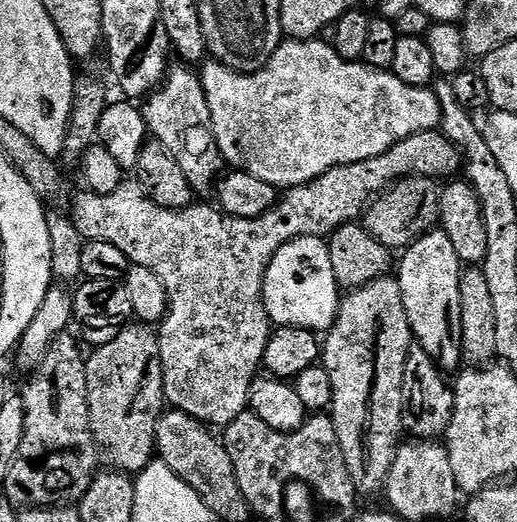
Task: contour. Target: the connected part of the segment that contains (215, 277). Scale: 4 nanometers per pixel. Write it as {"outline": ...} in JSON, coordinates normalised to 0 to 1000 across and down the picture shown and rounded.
{"outline":[[[845,247],[841,251],[801,255],[801,262],[785,262],[785,270],[770,270],[770,278],[762,278],[747,293],[731,293],[731,301],[716,301],[716,308],[685,308],[685,316],[654,316],[646,324],[623,331],[623,339],[615,339],[607,347],[586,351],[574,358],[555,360],[555,364],[536,379],[534,391],[515,408],[507,408],[507,416],[455,420],[451,412],[437,412],[416,395],[410,395],[410,398],[373,393],[369,397],[354,397],[350,404],[313,400],[313,393],[298,393],[298,385],[290,385],[290,377],[282,377],[282,370],[271,360],[271,352],[261,347],[236,349],[228,354],[228,362],[221,362],[221,370],[205,370],[203,374],[191,374],[168,362],[157,364],[157,374],[139,389],[135,410],[143,431],[151,439],[151,446],[159,446],[162,460],[188,458],[190,462],[213,462],[213,469],[221,469],[226,477],[236,477],[236,485],[244,485],[250,506],[290,515],[290,523],[298,523],[306,531],[306,538],[313,538],[313,546],[325,563],[325,596],[306,621],[313,715],[317,716],[317,762],[338,785],[360,789],[368,799],[375,799],[385,807],[385,810],[393,810],[410,822],[431,822],[445,814],[445,807],[453,807],[453,799],[460,799],[468,789],[482,785],[480,753],[487,743],[487,732],[499,724],[499,705],[511,693],[518,648],[526,644],[530,632],[530,621],[526,613],[518,609],[507,571],[515,515],[522,508],[530,485],[538,485],[538,477],[545,477],[545,469],[553,469],[565,458],[600,454],[602,450],[632,454],[646,448],[662,431],[691,425],[691,421],[702,414],[712,391],[718,389],[729,374],[750,364],[768,343],[787,343],[791,335],[814,335],[818,343],[859,347],[874,339],[865,339],[865,335],[874,335],[880,328],[884,333],[884,330],[892,326],[892,320],[894,307],[880,278]]]}

